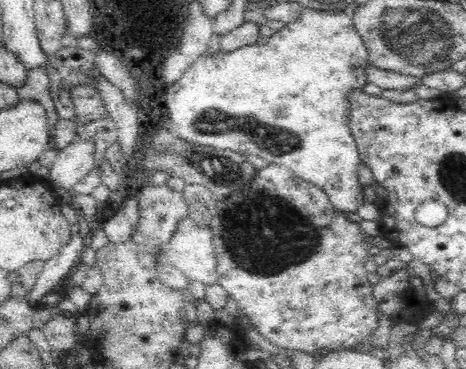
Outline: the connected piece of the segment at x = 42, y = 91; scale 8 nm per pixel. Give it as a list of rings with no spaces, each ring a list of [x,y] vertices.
[[[41,67],[31,68],[27,72],[25,81],[18,87],[19,99],[33,100],[41,103],[45,112],[47,112],[47,126],[49,126],[49,149],[54,149],[52,137],[54,136],[54,127],[58,122],[59,116],[54,106],[50,94],[50,79],[45,69]]]

